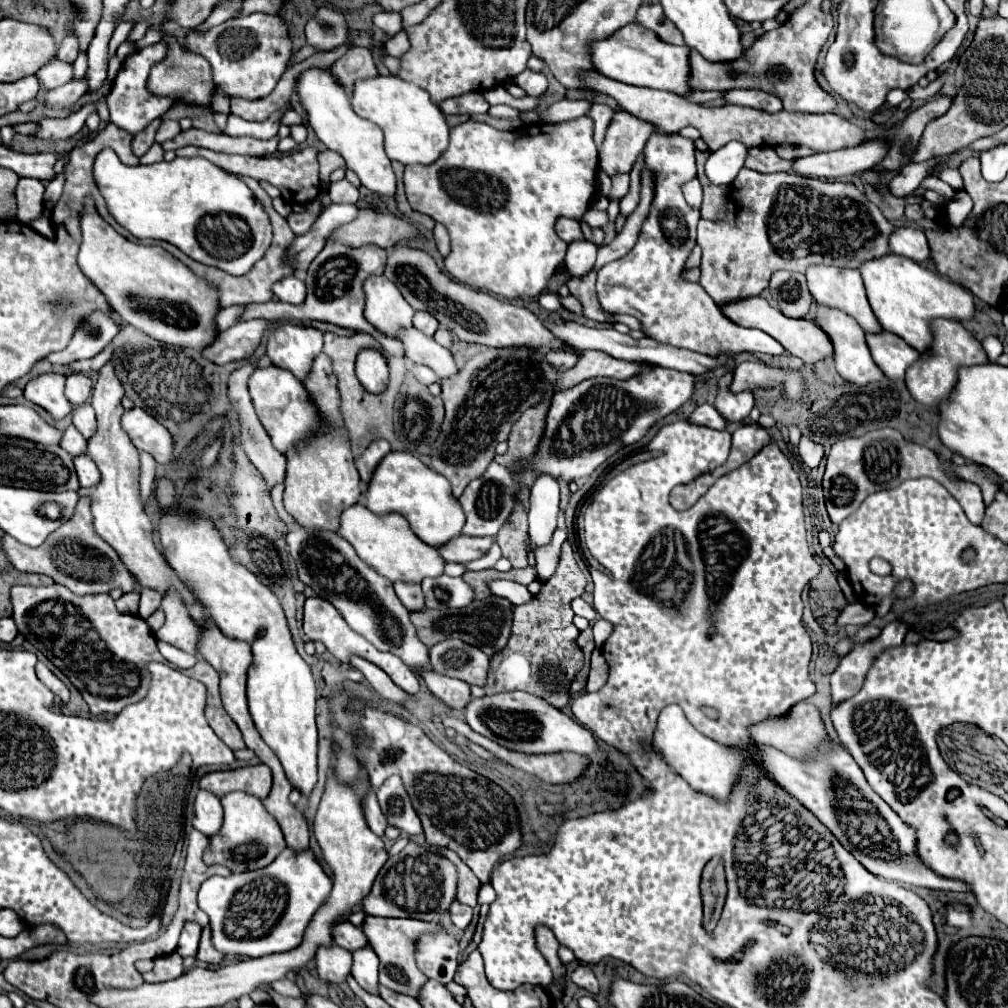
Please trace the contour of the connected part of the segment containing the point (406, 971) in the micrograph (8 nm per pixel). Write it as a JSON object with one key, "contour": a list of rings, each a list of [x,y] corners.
{"contour":[[[366,917],[362,923],[362,931],[366,933],[366,939],[370,947],[376,951],[380,959],[380,983],[388,989],[394,989],[398,993],[406,993],[412,997],[418,997],[422,985],[428,981],[422,971],[416,967],[414,961],[414,939],[420,933],[432,931],[438,927],[436,923],[426,923],[418,919],[386,919],[386,917]]]}

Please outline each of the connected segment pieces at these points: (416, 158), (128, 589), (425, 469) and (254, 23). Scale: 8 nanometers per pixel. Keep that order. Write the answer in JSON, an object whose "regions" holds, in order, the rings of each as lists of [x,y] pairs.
{"regions":[[[[378,75],[366,81],[358,81],[354,91],[350,93],[350,101],[354,111],[362,119],[376,123],[384,131],[384,149],[392,161],[400,161],[402,165],[432,165],[448,149],[450,127],[440,105],[434,103],[426,91],[410,81],[394,75]]],[[[82,497],[78,501],[74,519],[58,527],[58,531],[54,531],[54,535],[50,535],[50,539],[46,539],[42,547],[22,545],[10,535],[4,535],[2,545],[6,547],[6,555],[18,571],[48,575],[56,583],[70,587],[70,591],[78,595],[110,593],[112,589],[120,589],[122,593],[138,593],[138,595],[142,593],[142,587],[132,579],[124,563],[118,561],[118,555],[114,555],[114,549],[106,547],[106,543],[98,539],[98,533],[94,531],[94,525],[92,525],[90,497]]],[[[390,451],[378,463],[368,481],[368,489],[362,493],[362,505],[378,515],[400,513],[410,523],[410,529],[432,547],[440,547],[458,537],[464,527],[464,511],[452,495],[448,479],[406,451]]],[[[268,13],[228,19],[222,25],[212,27],[208,33],[192,29],[186,45],[190,51],[210,61],[216,85],[220,85],[230,97],[236,95],[244,99],[262,99],[272,93],[292,57],[292,39],[288,37],[288,29],[284,27],[280,15]]]]}

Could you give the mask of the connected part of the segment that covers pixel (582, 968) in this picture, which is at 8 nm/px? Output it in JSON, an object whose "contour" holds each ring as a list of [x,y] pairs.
{"contour":[[[578,965],[578,969],[570,975],[570,979],[572,979],[578,987],[586,989],[586,991],[592,993],[592,995],[598,995],[598,991],[600,991],[600,987],[598,987],[598,979],[594,977],[592,969],[586,967],[586,965]]]}

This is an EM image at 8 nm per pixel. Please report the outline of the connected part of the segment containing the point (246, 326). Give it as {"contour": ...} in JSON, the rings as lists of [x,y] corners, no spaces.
{"contour":[[[254,319],[228,327],[226,331],[218,331],[216,339],[202,349],[202,357],[216,363],[226,365],[230,361],[246,359],[258,347],[262,333],[268,329],[268,321]]]}

